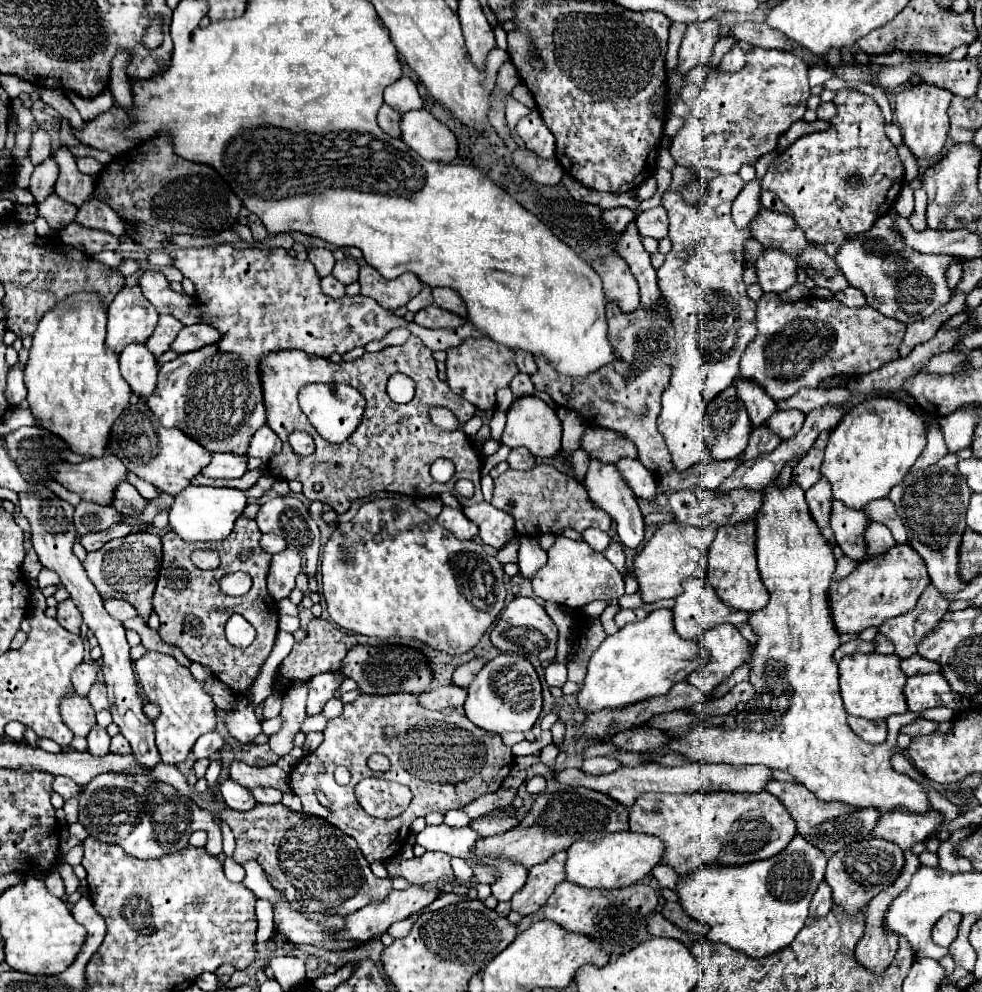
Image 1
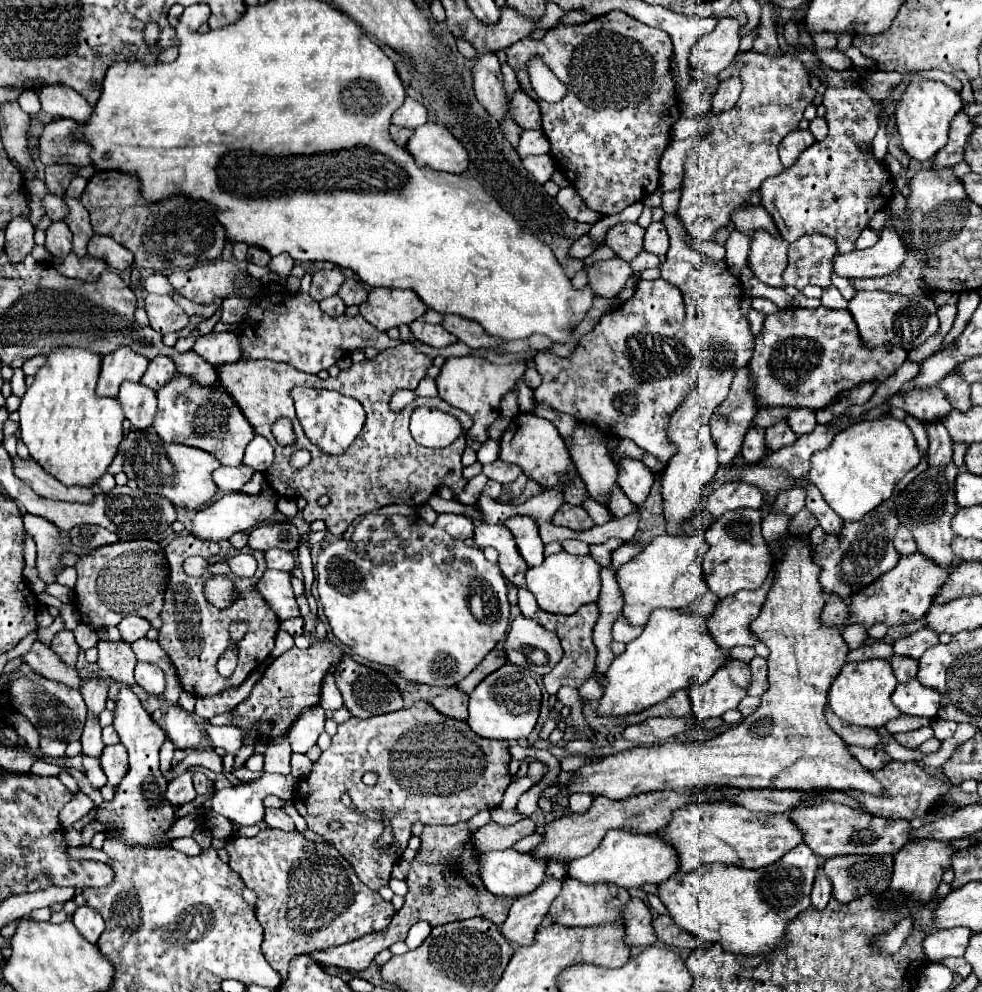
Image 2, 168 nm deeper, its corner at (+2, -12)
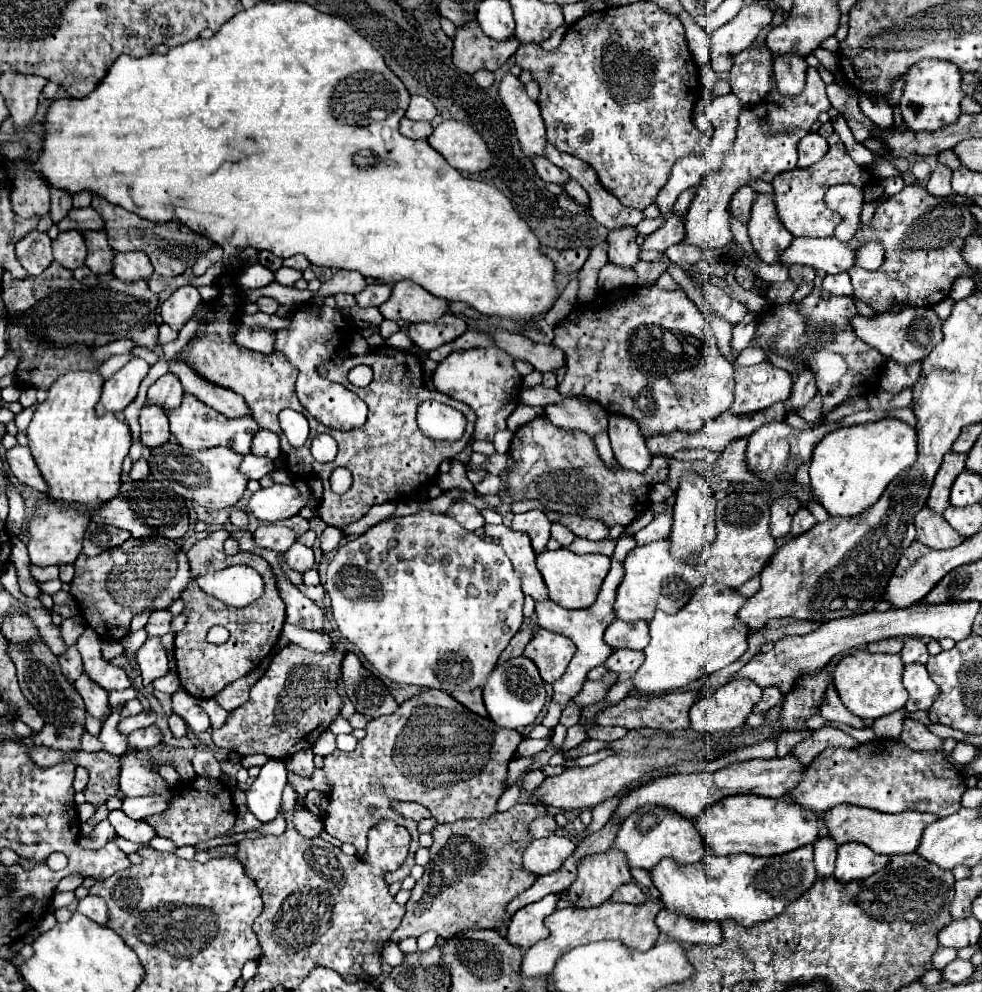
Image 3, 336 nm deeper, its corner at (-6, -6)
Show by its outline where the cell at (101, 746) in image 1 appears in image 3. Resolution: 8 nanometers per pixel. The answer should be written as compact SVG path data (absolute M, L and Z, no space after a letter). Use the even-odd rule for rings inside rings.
M82 674L78 680L76 680L76 686L80 686L80 694L84 698L84 704L86 704L86 710L88 714L92 714L96 720L100 722L106 722L108 718L108 710L110 710L110 702L108 702L108 692L100 686L96 686L86 674Z

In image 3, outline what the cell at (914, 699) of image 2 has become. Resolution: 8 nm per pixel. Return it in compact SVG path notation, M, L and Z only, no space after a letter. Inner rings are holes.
M908 664L904 668L904 688L910 694L906 702L908 712L928 710L938 698L938 686L932 682L922 664Z

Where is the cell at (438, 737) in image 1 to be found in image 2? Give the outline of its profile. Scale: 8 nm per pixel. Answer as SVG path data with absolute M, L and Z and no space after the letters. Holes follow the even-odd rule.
M416 702L392 714L368 720L350 718L340 724L332 746L322 752L312 772L298 784L294 806L304 816L308 828L328 838L368 888L380 890L388 886L390 870L408 846L408 838L412 836L410 826L416 820L450 826L470 820L480 810L498 808L510 786L508 764L508 742L476 736L466 722L440 714L428 702ZM422 752L428 752L428 766L408 766L408 760ZM442 760L444 764L440 764ZM366 772L378 774L380 780L374 788L362 784ZM344 792L360 812L352 812L340 802ZM382 816L390 820L394 830L394 844L388 848L392 856L374 846L384 830ZM334 820L340 824L340 830L330 830L330 822Z

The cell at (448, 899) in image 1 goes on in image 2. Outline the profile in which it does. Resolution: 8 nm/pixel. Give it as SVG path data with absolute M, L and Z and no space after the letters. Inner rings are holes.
M418 922L416 926L412 926L410 932L408 932L408 938L406 938L408 948L410 948L410 950L412 950L412 948L418 948L418 946L422 944L422 940L430 934L430 930L432 930L432 928L428 928L426 922Z

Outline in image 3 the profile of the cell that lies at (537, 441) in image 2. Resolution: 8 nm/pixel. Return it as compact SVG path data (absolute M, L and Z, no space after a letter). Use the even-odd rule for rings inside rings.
M538 416L514 432L514 440L508 450L512 468L508 474L508 494L514 500L538 498L546 508L562 514L584 514L600 518L608 528L614 524L630 524L640 512L650 508L650 490L656 482L664 482L668 476L668 458L652 458L652 466L646 474L626 472L616 464L610 472L598 456L594 440L576 432L568 434L556 430L546 416Z

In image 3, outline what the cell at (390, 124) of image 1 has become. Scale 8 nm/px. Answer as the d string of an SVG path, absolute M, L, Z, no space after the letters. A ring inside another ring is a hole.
M402 118L400 120L400 134L404 134L406 138L424 140L424 138L428 138L428 134L432 134L432 126L430 126L430 122L416 122L416 120Z

